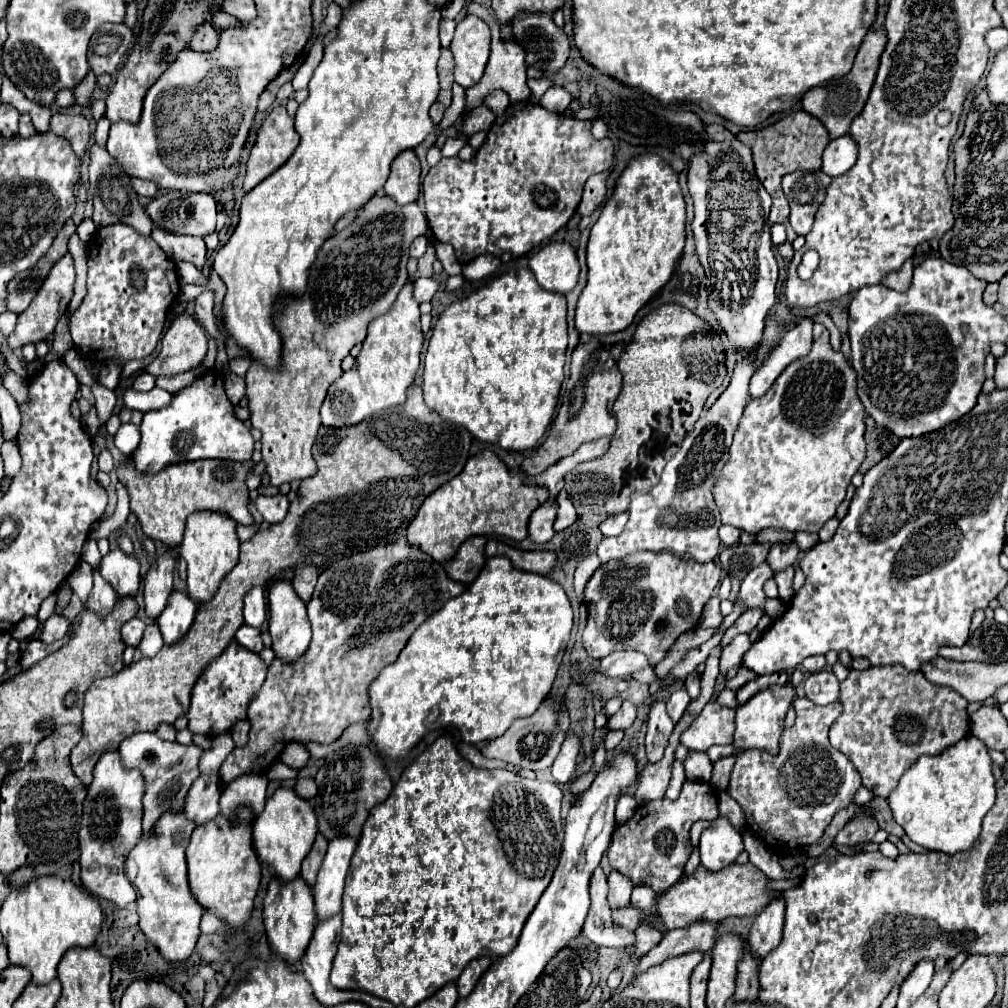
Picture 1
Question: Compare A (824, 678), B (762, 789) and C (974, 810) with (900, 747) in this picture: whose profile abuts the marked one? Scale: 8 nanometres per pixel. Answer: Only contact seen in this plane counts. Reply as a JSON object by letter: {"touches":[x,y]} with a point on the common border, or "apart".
{"A":{"touches":[838,691]},"B":{"touches":[838,749]},"C":{"touches":[924,755]}}

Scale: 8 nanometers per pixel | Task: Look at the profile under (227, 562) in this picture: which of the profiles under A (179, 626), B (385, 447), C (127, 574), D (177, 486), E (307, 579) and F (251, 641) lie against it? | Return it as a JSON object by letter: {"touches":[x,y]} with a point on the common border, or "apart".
{"A":{"touches":[191,600]},"B":{"touches":[223,578]},"C":"apart","D":{"touches":[202,511]},"E":"apart","F":"apart"}

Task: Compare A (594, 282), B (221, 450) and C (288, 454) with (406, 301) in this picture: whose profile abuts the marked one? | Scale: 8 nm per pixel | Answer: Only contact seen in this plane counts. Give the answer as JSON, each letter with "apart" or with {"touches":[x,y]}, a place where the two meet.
{"A":"apart","B":"apart","C":{"touches":[384,313]}}

